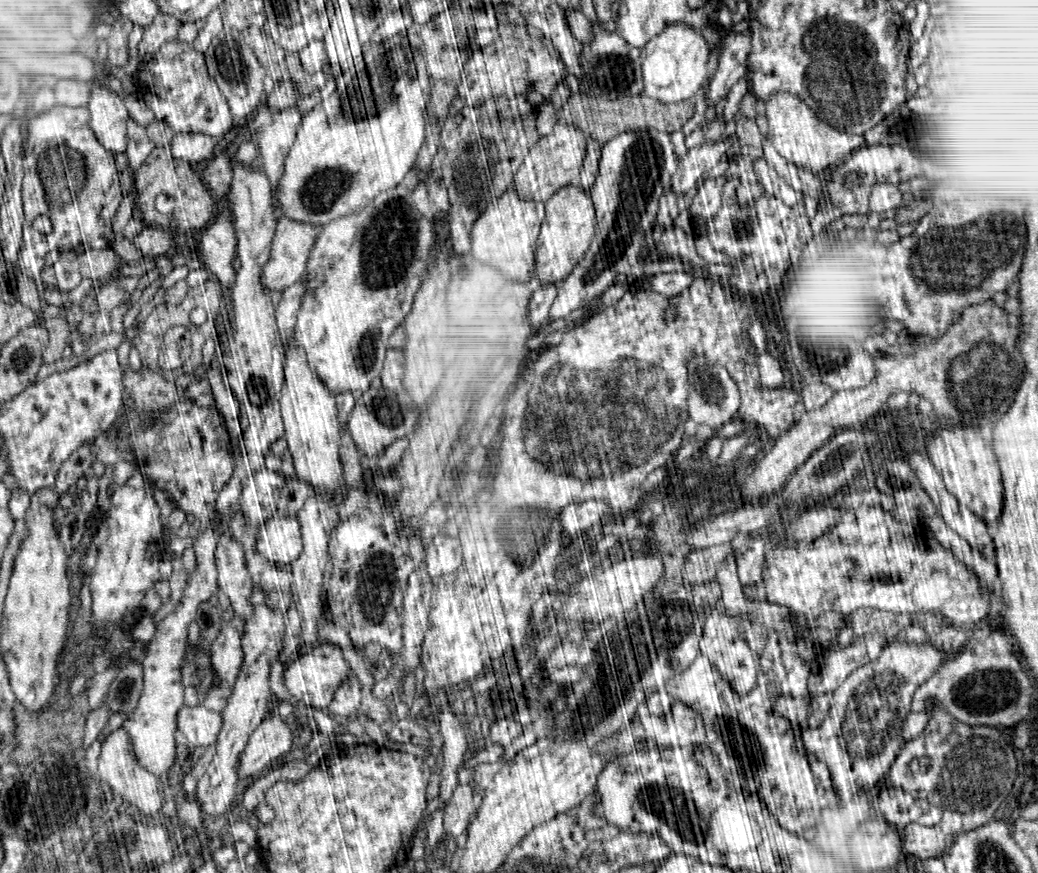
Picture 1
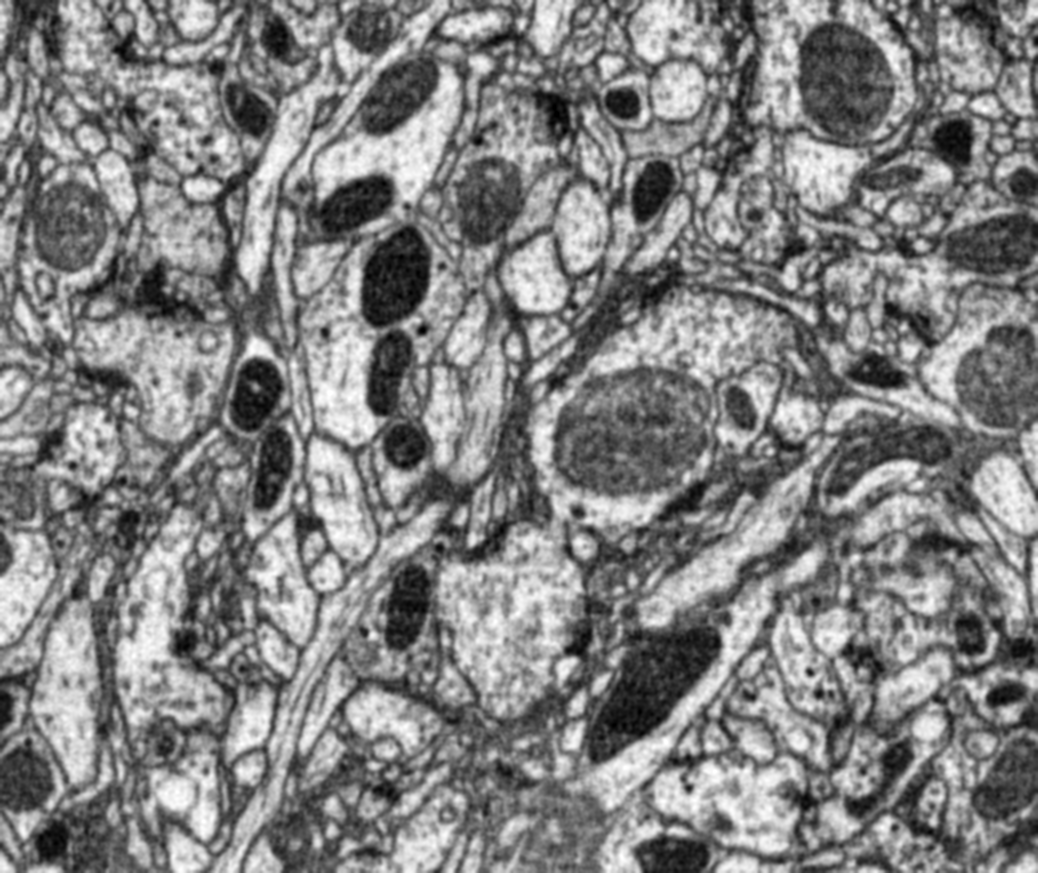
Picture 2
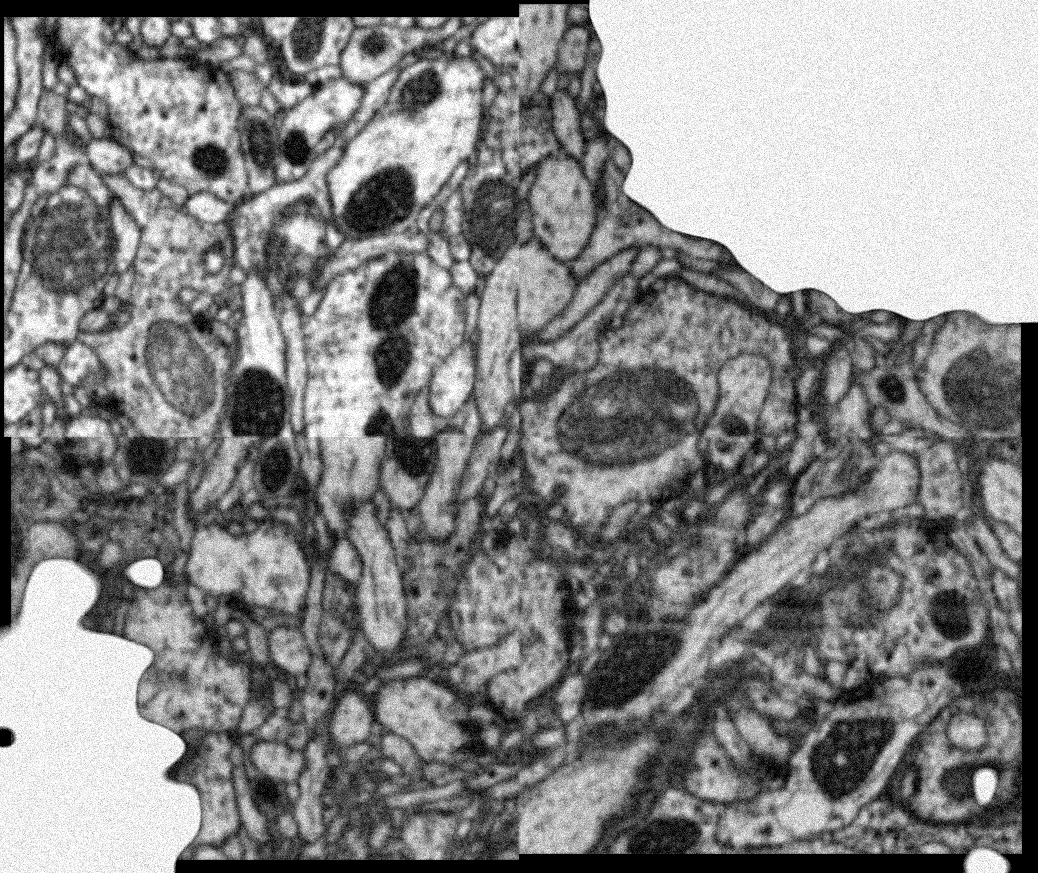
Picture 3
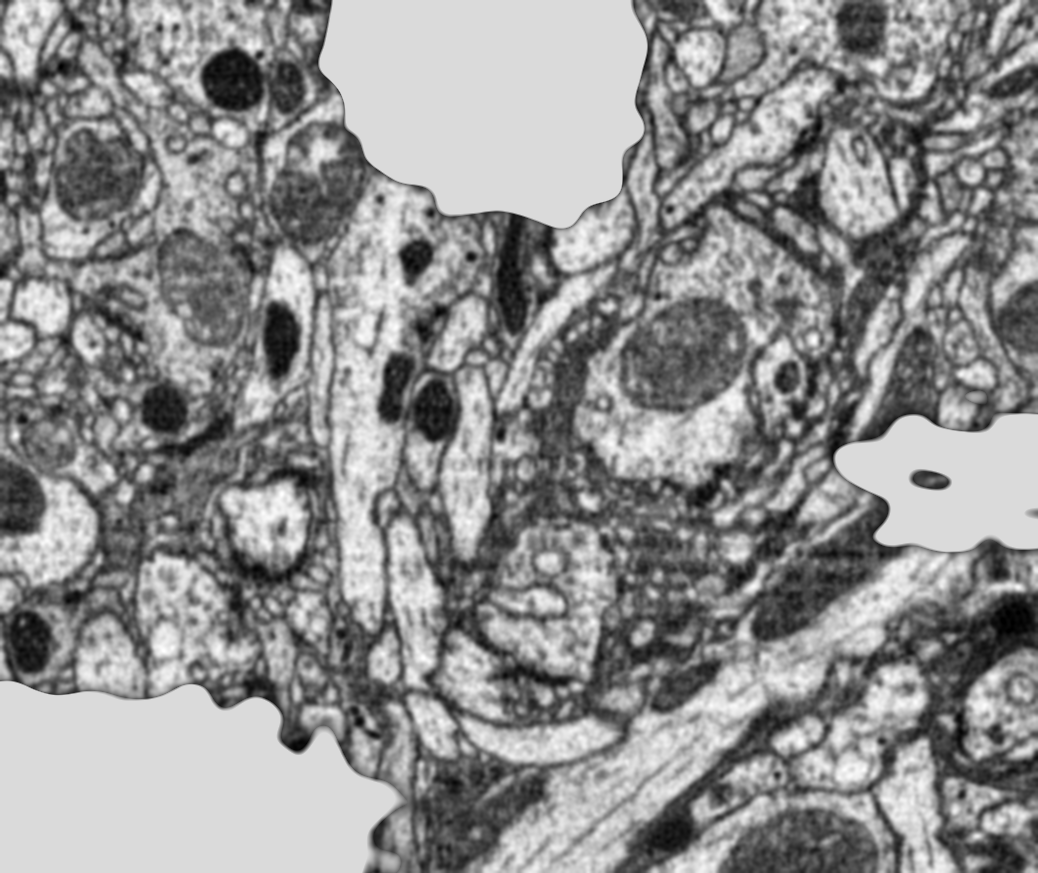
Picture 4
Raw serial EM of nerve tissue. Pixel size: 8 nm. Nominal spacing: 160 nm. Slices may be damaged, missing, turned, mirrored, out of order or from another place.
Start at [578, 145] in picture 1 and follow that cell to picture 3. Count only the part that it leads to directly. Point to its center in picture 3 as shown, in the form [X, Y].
[499, 327]

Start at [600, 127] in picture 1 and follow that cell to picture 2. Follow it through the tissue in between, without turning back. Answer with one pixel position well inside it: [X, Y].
[675, 140]

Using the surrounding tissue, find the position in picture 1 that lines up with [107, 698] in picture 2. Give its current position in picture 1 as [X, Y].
[73, 655]

